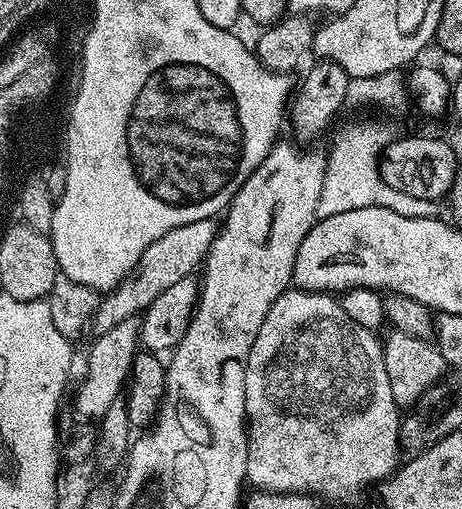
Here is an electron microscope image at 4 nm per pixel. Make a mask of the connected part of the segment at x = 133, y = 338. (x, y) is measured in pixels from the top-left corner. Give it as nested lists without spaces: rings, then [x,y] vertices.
[[[131,316],[95,337],[96,340],[89,349],[85,377],[75,395],[75,407],[82,418],[100,420],[107,413],[107,408],[111,407],[112,400],[122,394],[130,367],[139,352],[140,336],[140,316]]]

